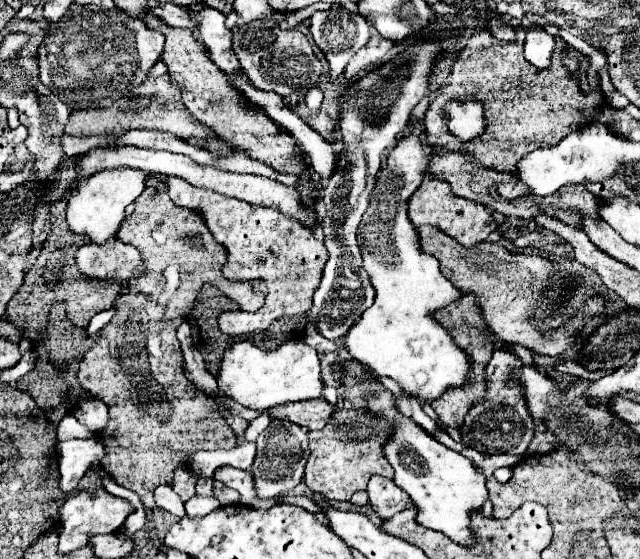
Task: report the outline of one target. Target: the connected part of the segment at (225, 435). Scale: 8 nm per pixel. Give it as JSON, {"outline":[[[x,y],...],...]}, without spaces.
{"outline":[[[151,176],[145,182],[143,194],[135,200],[135,212],[125,220],[119,232],[119,240],[125,244],[135,246],[141,256],[145,256],[147,272],[143,278],[133,280],[129,284],[129,290],[115,300],[117,314],[113,320],[101,330],[101,338],[93,344],[93,348],[83,356],[79,366],[79,384],[97,398],[101,398],[109,406],[109,424],[105,432],[99,432],[99,438],[103,440],[107,448],[107,458],[101,462],[103,468],[115,476],[115,482],[133,490],[139,494],[145,508],[155,508],[153,490],[159,484],[171,484],[173,470],[177,466],[183,466],[183,456],[197,452],[197,450],[217,450],[217,448],[233,448],[237,446],[235,432],[227,424],[225,416],[215,408],[213,410],[213,398],[203,394],[193,382],[189,382],[183,374],[183,352],[181,344],[175,336],[177,326],[185,320],[189,310],[193,308],[193,302],[199,294],[199,288],[203,284],[213,284],[225,296],[235,300],[241,310],[253,312],[261,308],[267,288],[261,286],[259,280],[247,280],[247,282],[235,282],[227,280],[221,272],[223,264],[227,262],[227,250],[223,244],[219,244],[211,232],[207,230],[201,216],[189,208],[181,208],[169,200],[167,194],[167,180],[159,176]]]}

